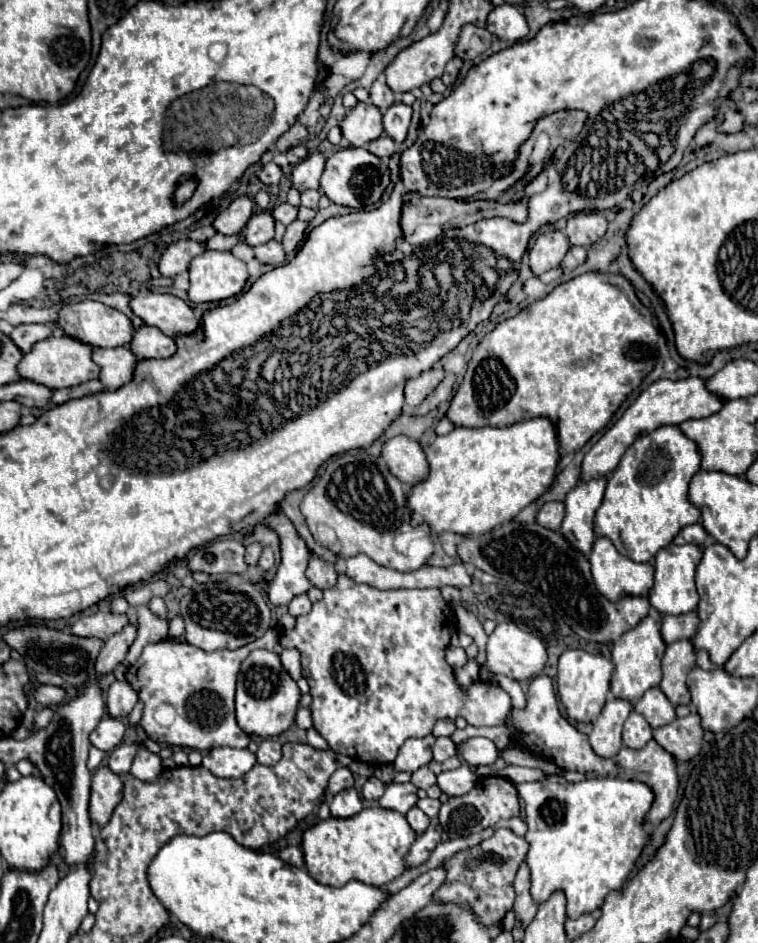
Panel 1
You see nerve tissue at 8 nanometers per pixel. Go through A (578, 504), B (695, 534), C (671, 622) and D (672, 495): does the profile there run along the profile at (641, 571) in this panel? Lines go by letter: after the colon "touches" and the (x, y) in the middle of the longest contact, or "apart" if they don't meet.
A: touches (592, 546)
B: apart
C: apart
D: touches (620, 552)

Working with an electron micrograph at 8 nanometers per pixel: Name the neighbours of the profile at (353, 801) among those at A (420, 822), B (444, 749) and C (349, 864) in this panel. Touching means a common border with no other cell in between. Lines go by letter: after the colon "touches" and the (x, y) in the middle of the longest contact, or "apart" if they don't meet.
A: apart
B: apart
C: touches (348, 816)

